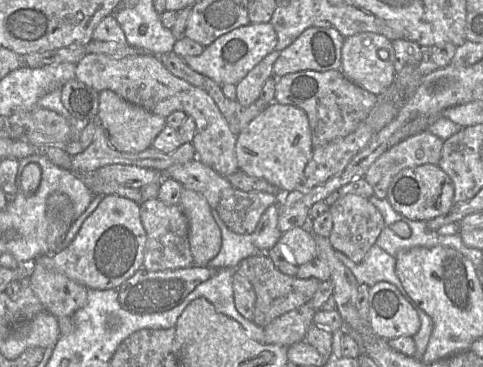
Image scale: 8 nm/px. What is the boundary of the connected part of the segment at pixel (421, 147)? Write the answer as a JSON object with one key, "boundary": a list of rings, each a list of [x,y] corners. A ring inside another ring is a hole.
{"boundary":[[[427,129],[389,148],[370,165],[363,176],[373,188],[373,195],[387,199],[392,178],[405,168],[423,164],[438,165],[443,144],[444,140]]]}

